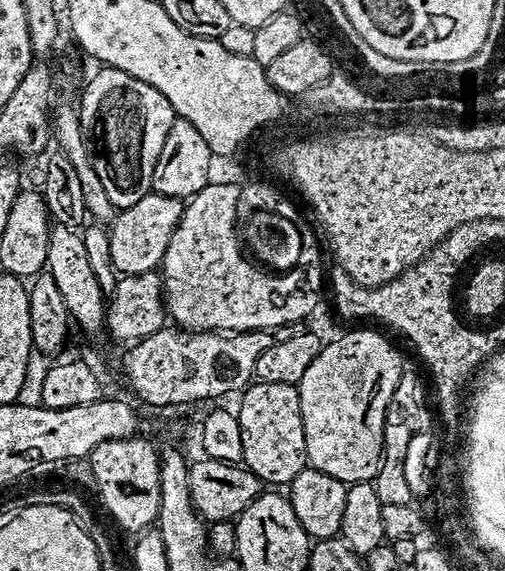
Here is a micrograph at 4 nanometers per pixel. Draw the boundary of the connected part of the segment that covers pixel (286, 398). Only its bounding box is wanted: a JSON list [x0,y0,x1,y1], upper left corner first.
[238,380,308,484]

